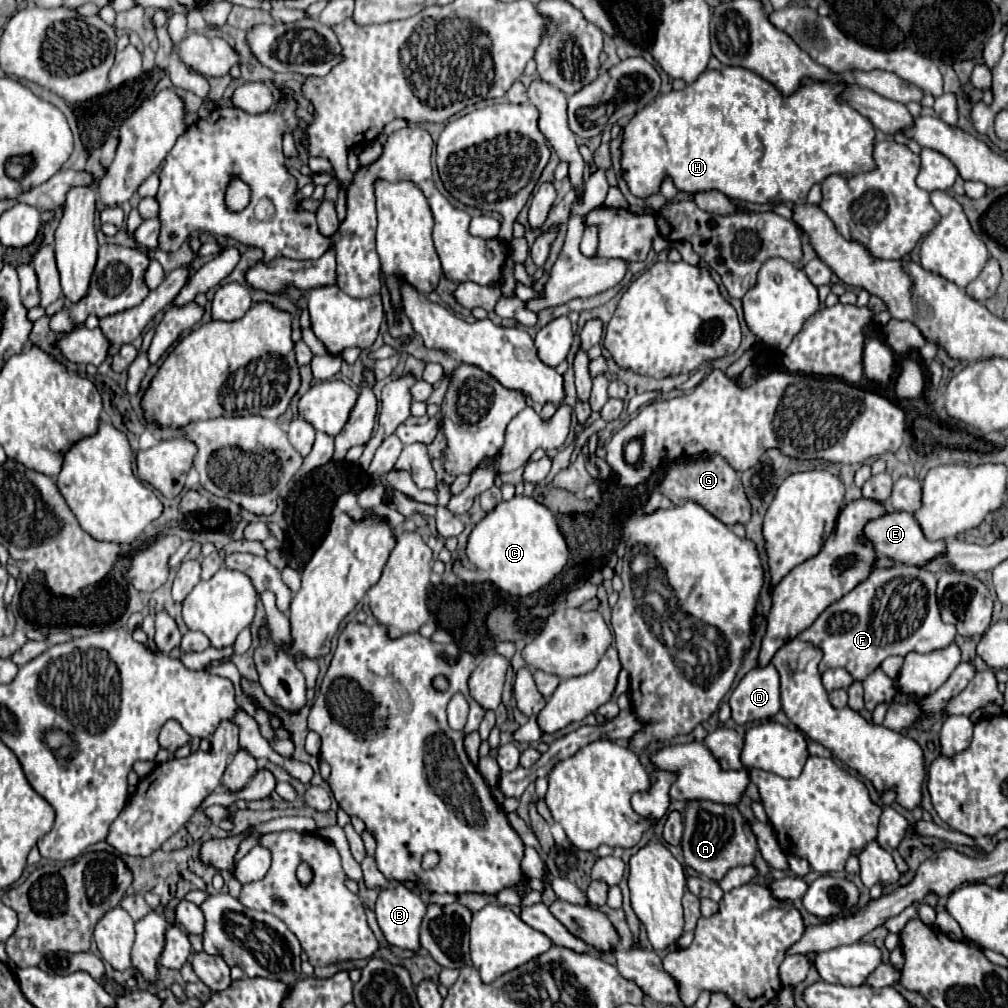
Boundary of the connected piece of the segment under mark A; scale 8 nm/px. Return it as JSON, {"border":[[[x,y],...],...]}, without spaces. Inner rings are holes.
{"border":[[[690,800],[686,802],[686,808],[682,812],[682,850],[684,850],[684,862],[694,868],[698,874],[710,878],[710,880],[722,880],[722,876],[736,866],[746,866],[754,862],[756,854],[756,840],[754,832],[750,830],[750,824],[744,820],[744,816],[738,812],[736,806],[716,804],[710,800]]]}

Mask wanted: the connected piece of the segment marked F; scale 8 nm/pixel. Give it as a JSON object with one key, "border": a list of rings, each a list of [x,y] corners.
{"border":[[[898,564],[892,568],[874,568],[852,592],[828,606],[800,638],[818,646],[824,656],[820,672],[828,668],[846,668],[854,680],[862,682],[888,656],[906,656],[910,652],[930,654],[952,644],[956,628],[940,620],[936,604],[936,576],[918,566]]]}

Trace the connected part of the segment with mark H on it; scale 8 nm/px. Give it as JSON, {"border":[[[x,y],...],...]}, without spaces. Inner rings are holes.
{"border":[[[722,66],[720,70],[706,70],[694,84],[686,86],[684,90],[676,92],[668,92],[658,96],[652,104],[648,104],[644,110],[640,110],[630,124],[624,128],[624,144],[622,144],[622,178],[626,180],[630,192],[638,198],[642,196],[650,196],[654,192],[658,192],[662,176],[668,174],[674,178],[674,184],[678,190],[684,190],[688,194],[696,194],[700,190],[720,190],[722,194],[730,196],[736,202],[742,204],[778,204],[778,202],[804,202],[810,188],[814,184],[820,184],[826,176],[830,174],[840,174],[840,176],[856,176],[862,172],[870,172],[874,170],[874,138],[876,138],[876,128],[874,124],[870,124],[870,120],[866,120],[866,116],[862,116],[860,112],[856,112],[854,108],[850,108],[850,104],[840,102],[838,96],[844,92],[846,84],[844,82],[816,82],[812,78],[804,78],[802,84],[798,86],[798,90],[790,96],[784,96],[774,84],[770,84],[764,78],[752,78],[750,70],[738,68],[738,66]]]}

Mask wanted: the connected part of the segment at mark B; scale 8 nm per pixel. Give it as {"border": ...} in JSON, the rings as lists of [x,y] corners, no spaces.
{"border":[[[404,886],[382,890],[376,900],[376,920],[384,938],[402,950],[418,952],[418,932],[422,918],[426,916],[426,904],[414,892]]]}

